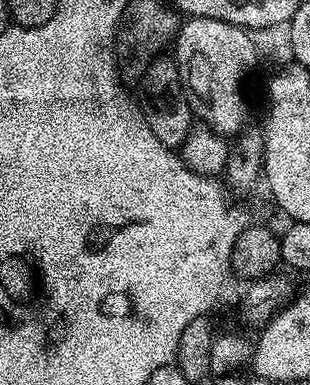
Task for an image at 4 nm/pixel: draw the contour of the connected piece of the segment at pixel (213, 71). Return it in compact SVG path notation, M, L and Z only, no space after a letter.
M193 16L181 23L174 41L174 59L181 69L186 70L186 87L191 96L192 111L200 116L205 125L215 128L225 138L235 137L244 131L248 120L248 100L244 97L244 79L248 71L255 66L258 53L251 35L238 25L230 22L218 21L214 18Z

